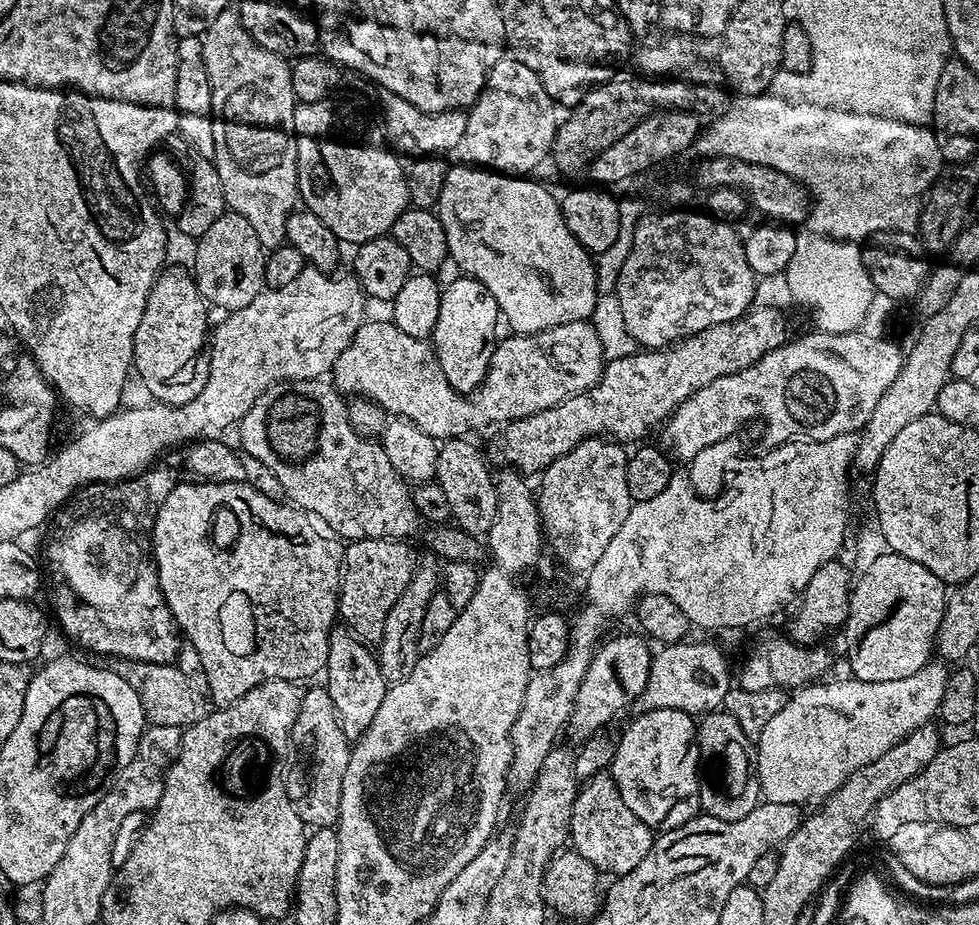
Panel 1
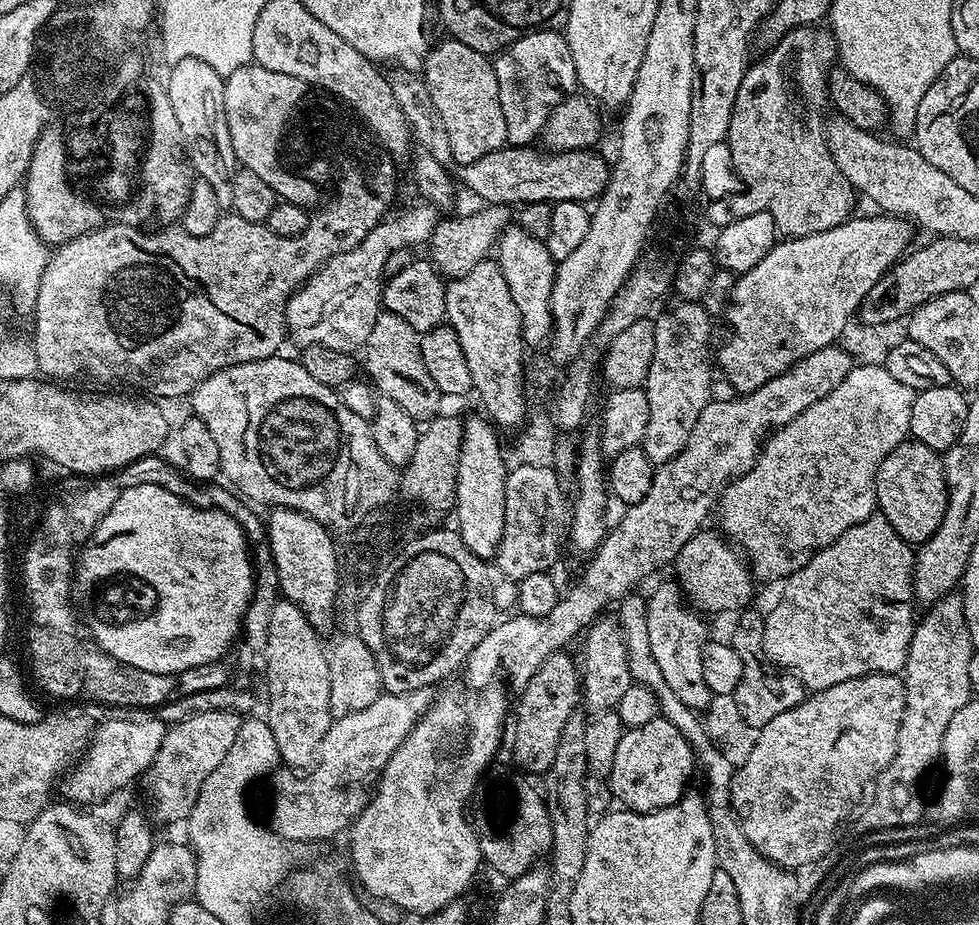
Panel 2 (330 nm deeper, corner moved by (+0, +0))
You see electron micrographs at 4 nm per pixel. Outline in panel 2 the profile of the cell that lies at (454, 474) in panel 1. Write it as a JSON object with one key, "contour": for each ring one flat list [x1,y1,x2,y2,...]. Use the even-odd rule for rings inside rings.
{"contour":[[381,311,362,349,362,368,368,371,367,379,380,396,398,402,398,406,418,422,427,422,441,411,442,397,438,386,434,386,434,378,430,378,426,371,426,362,422,362,420,337,421,333,415,332,410,322,398,318,393,312]]}

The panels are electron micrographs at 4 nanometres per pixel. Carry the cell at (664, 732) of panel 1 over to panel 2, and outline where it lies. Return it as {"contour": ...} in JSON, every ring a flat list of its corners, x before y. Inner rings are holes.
{"contour":[[657,718,646,722,646,726,624,731,614,754,614,770,610,770,608,787,627,811,657,812,666,806,674,806,674,802,689,791,688,779,692,772,694,776,693,760,692,747,682,734,678,734,678,726,670,726,668,720]]}

